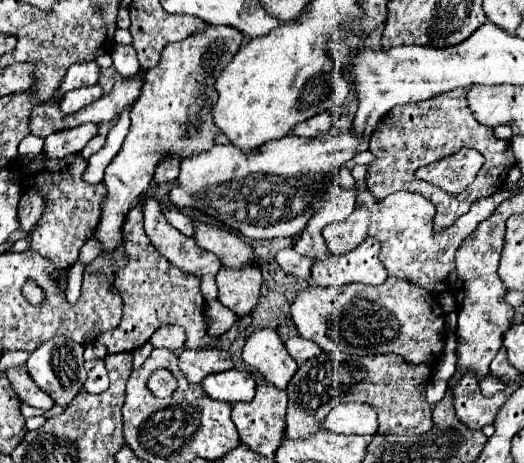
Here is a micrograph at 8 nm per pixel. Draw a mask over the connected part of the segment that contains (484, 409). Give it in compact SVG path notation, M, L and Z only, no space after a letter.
M466 375L462 383L454 387L454 409L458 419L470 429L482 430L486 425L493 424L498 407L506 403L508 395L496 393L494 397L482 397L478 381Z

